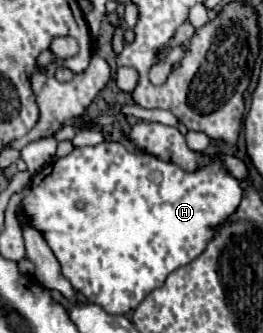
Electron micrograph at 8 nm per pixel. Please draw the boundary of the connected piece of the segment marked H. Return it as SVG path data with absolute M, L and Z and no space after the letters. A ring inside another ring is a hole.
M104 141L104 143L96 145L96 147L76 147L70 155L66 155L62 159L54 159L40 173L36 173L34 179L32 179L32 187L28 187L24 191L24 199L18 205L18 215L22 213L30 221L30 225L42 233L42 237L48 241L52 253L56 255L64 277L72 283L72 287L84 299L94 301L106 313L126 315L130 309L136 309L136 305L140 305L140 301L144 301L144 297L148 293L152 293L152 289L158 289L160 285L164 285L164 281L168 279L168 275L172 271L176 271L182 265L188 265L192 259L196 259L200 253L204 253L208 241L212 241L212 237L218 233L218 229L228 223L228 217L232 213L236 213L242 197L244 197L244 187L242 187L240 179L236 179L224 167L224 163L220 159L210 161L208 165L202 165L196 171L186 171L186 169L178 167L176 163L162 161L162 159L158 159L154 155L148 155L148 153L142 153L142 151L128 151L122 143Z

